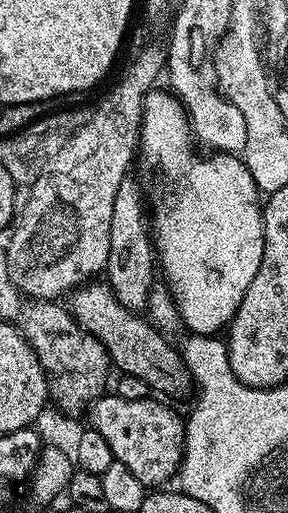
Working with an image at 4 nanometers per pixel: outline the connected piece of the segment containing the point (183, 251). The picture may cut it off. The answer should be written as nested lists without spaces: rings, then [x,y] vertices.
[[[150,90],[148,94],[145,95],[145,105],[143,106],[143,114],[141,115],[141,137],[139,139],[139,164],[141,160],[141,164],[146,168],[149,172],[157,172],[153,176],[153,185],[150,188],[147,188],[147,208],[151,213],[151,228],[155,233],[155,252],[159,257],[159,264],[165,267],[165,280],[164,283],[167,285],[170,292],[173,293],[173,301],[177,304],[177,315],[179,317],[180,323],[182,325],[185,324],[189,327],[188,331],[195,336],[217,336],[221,331],[228,329],[230,322],[233,321],[233,315],[239,310],[239,302],[243,302],[243,294],[247,294],[247,286],[251,286],[252,280],[255,278],[255,274],[259,274],[259,266],[263,262],[263,242],[265,239],[263,238],[263,196],[262,193],[257,191],[257,183],[255,182],[255,178],[251,178],[251,170],[245,164],[244,159],[240,155],[237,154],[201,154],[205,156],[196,156],[193,153],[193,148],[195,149],[195,137],[189,127],[189,115],[185,112],[185,107],[181,105],[180,100],[177,99],[176,96],[173,95],[172,91],[164,90],[165,92],[157,92],[158,90]]]

